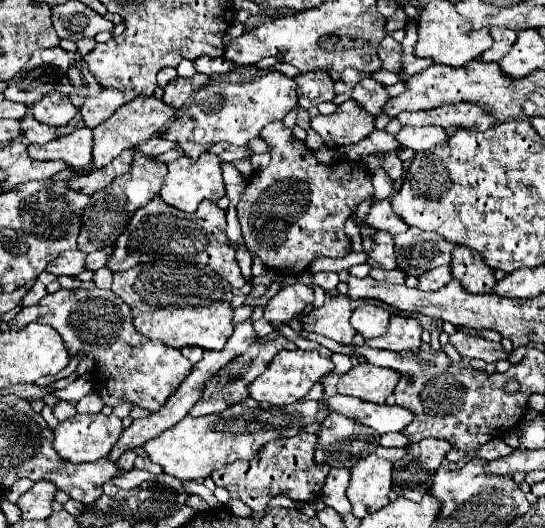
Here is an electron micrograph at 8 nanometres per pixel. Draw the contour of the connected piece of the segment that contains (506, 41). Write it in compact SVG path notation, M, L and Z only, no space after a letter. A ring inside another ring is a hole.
M492 28L494 46L482 54L484 62L498 62L502 56L510 52L510 48L516 42L516 32L510 28Z

